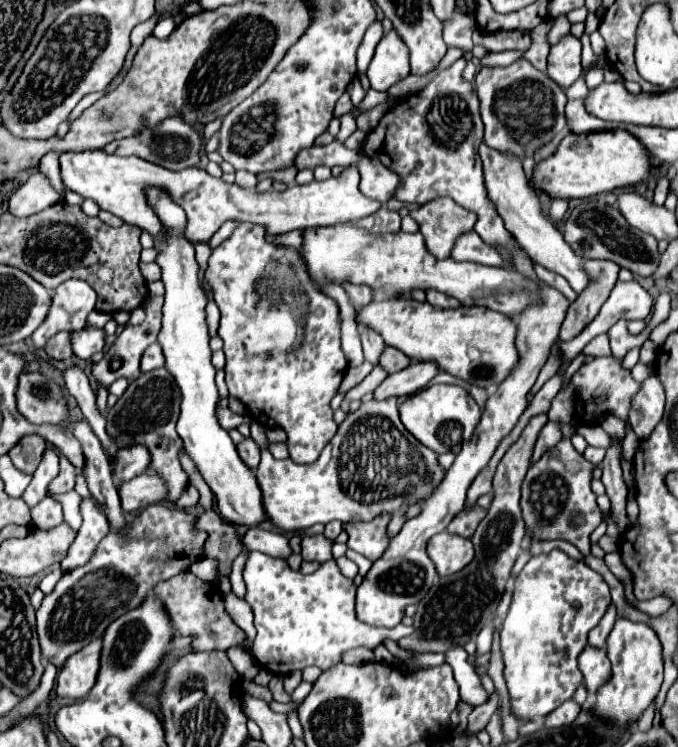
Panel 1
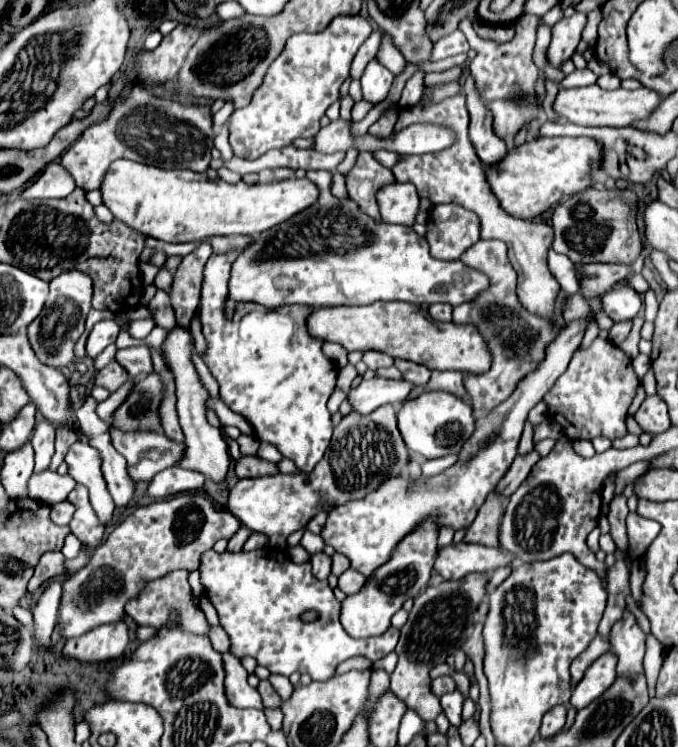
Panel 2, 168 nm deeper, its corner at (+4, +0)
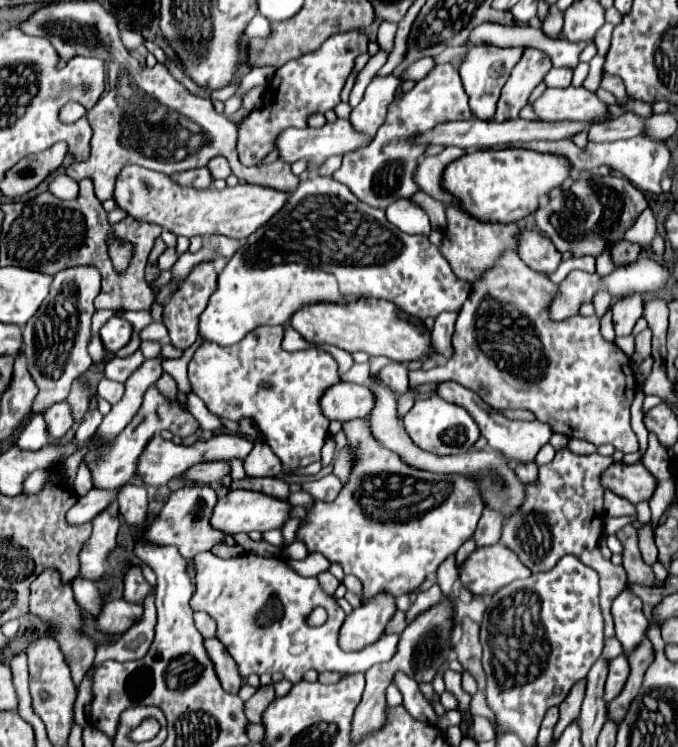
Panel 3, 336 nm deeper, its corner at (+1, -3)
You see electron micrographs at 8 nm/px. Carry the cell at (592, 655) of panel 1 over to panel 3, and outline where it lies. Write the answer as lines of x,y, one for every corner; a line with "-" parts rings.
621,654
621,656
613,658
609,664
609,676
605,682
605,694
603,694
605,702
609,702
611,698
615,698
615,694
619,694
619,690
623,688
623,682
627,680
627,674
629,674
627,656

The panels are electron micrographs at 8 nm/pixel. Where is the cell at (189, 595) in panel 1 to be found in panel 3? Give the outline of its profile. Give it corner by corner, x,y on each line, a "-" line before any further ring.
131,568
131,570
125,574
125,578
123,578
123,588
125,588
123,598
125,598
127,602
139,604
139,606
143,606
147,594
149,594
149,590
151,590
149,582
147,582
147,580
143,578
143,574
141,574
141,568

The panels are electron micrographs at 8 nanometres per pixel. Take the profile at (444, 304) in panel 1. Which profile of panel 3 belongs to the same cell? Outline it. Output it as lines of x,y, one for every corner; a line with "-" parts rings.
443,312
443,314
439,314
435,318
435,326
433,326
433,332
431,332
431,344
445,358
449,358
453,354
451,334
453,334
455,318
457,318
457,312

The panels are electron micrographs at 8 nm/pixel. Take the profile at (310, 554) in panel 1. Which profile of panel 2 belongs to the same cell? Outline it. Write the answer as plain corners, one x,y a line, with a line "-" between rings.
316,553
316,555
312,555
310,563
312,563
312,573
316,575
316,579
328,579
332,559
330,559
326,553

